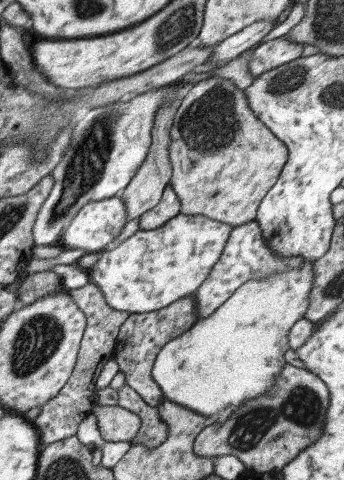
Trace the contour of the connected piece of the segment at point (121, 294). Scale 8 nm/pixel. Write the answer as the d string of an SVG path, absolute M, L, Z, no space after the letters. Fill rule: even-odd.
M177 214L160 228L140 229L111 248L104 248L98 262L88 270L89 282L94 283L116 310L142 314L157 311L175 300L192 296L218 262L234 226L204 215Z

